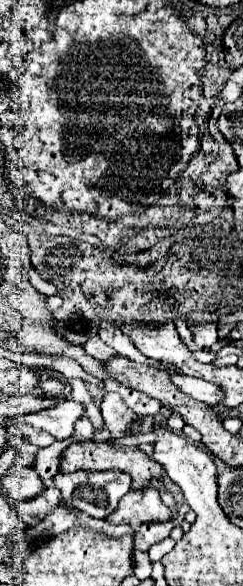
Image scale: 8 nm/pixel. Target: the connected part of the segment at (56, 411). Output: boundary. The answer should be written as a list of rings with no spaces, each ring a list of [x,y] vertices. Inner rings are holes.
[[[63,401],[51,409],[43,409],[29,415],[19,415],[21,423],[43,429],[55,439],[67,439],[73,433],[75,421],[85,413],[85,407],[75,401]]]

